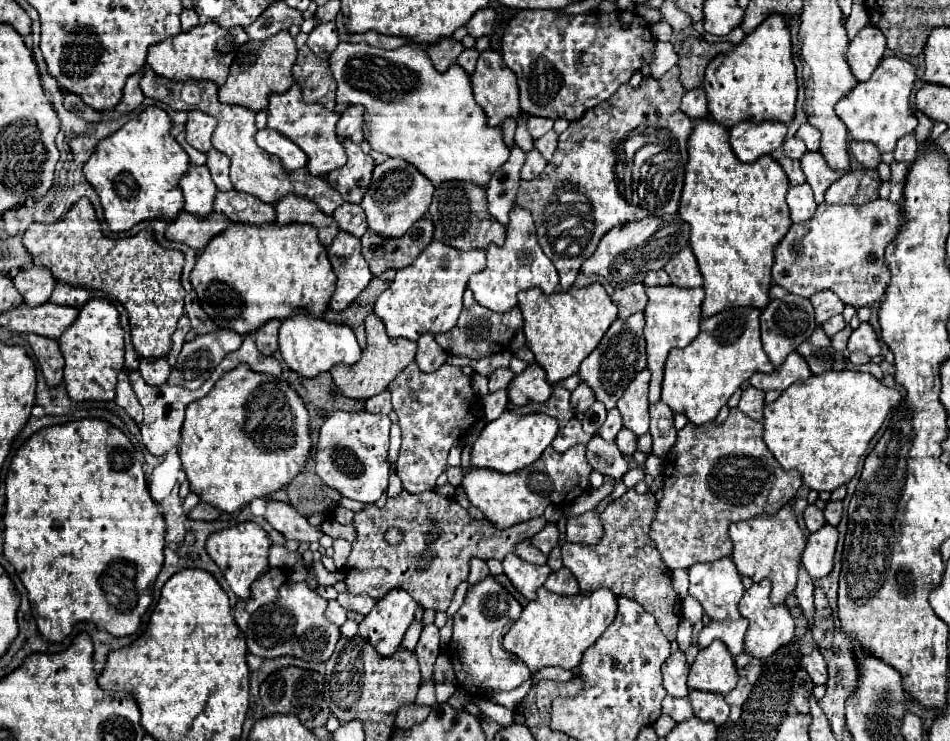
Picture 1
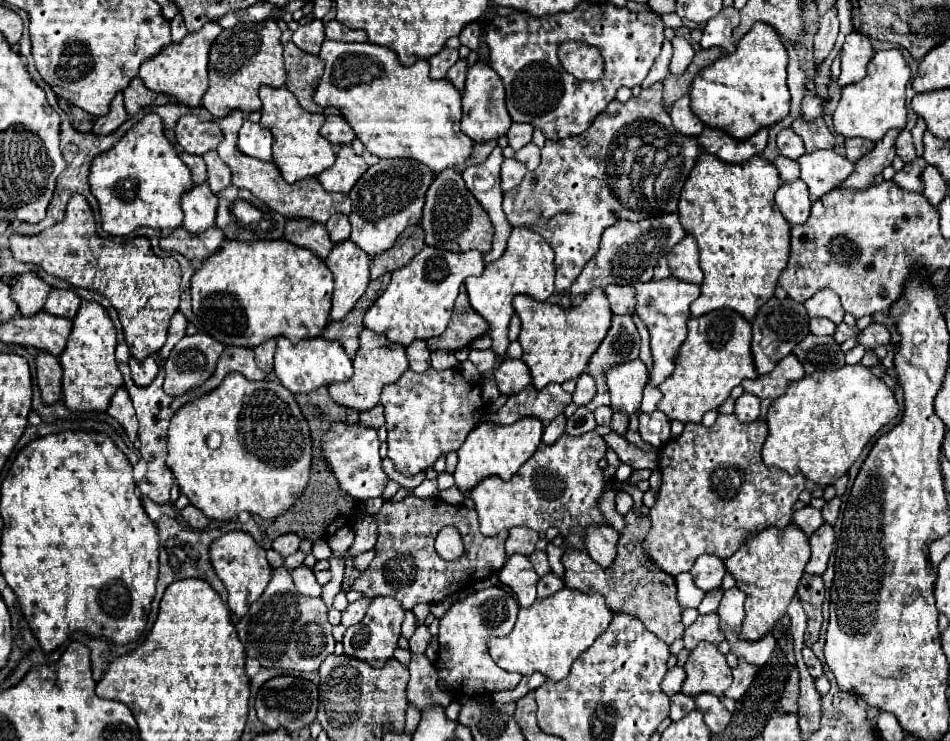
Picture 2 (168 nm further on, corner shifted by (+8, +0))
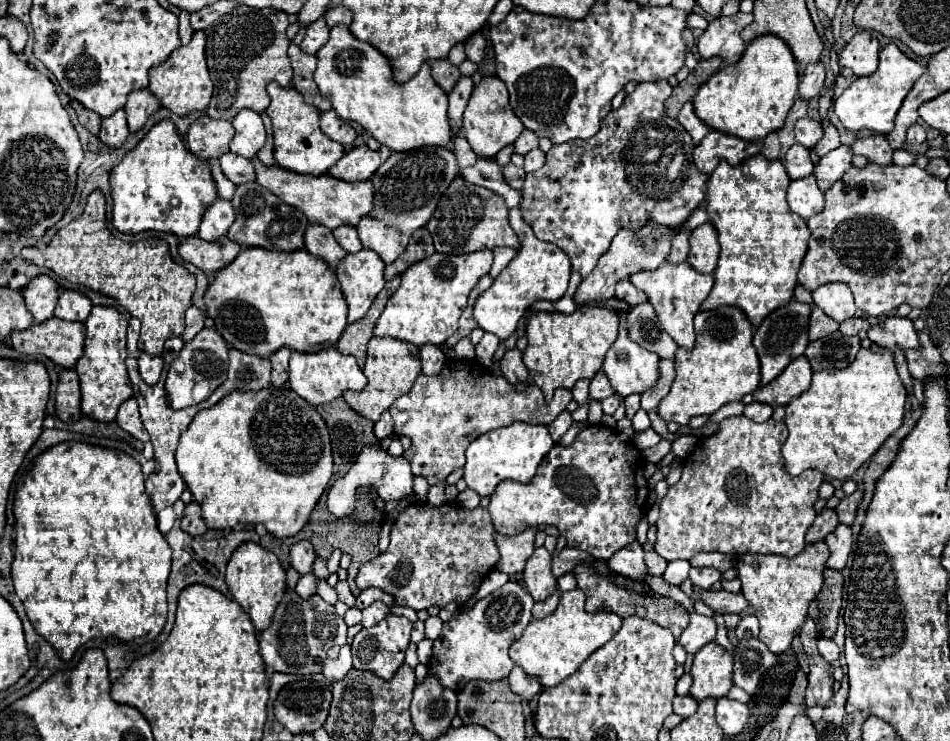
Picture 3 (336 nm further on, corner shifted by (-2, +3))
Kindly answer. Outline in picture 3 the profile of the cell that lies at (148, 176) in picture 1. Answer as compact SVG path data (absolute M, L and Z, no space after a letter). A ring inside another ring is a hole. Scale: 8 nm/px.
M165 119L157 123L145 135L145 139L111 171L111 195L111 223L117 231L165 231L177 237L193 237L199 231L203 213L217 199L217 187L209 163L201 163L191 151L187 151L173 121ZM173 199L179 201L177 207L171 205Z

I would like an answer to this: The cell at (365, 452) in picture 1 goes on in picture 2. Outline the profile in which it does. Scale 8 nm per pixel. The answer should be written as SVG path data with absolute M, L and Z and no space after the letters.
M335 422L323 432L321 454L329 464L331 472L335 474L341 490L355 500L369 500L383 494L383 488L387 484L387 474L381 468L379 446L381 442L377 438L377 430L371 426L363 426L361 422L359 424Z

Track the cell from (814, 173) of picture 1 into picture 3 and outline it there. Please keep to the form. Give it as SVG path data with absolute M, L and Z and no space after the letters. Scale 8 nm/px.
M839 145L819 159L819 163L815 165L815 177L821 191L827 191L845 173L845 169L851 167L851 157L853 151L847 145Z

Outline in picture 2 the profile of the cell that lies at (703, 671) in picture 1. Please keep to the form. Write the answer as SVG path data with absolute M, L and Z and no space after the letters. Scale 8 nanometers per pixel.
M701 642L689 654L685 672L687 678L681 686L681 692L689 696L697 696L701 692L723 696L723 692L731 686L731 668L717 646L709 642Z

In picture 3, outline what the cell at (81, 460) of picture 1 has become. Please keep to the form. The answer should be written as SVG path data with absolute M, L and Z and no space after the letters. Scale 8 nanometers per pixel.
M65 441L55 447L49 447L35 459L33 471L27 475L23 487L15 493L13 513L15 513L15 559L13 559L15 593L23 601L27 617L33 623L35 631L53 645L53 649L63 661L71 661L73 653L95 637L105 637L105 639L113 637L125 643L153 641L163 631L163 625L167 621L165 589L167 589L167 577L171 573L171 549L165 537L161 535L161 531L157 529L157 517L155 517L151 499L145 493L145 479L141 473L141 465L133 457L119 453L115 449L93 447L85 443L73 443L73 441Z

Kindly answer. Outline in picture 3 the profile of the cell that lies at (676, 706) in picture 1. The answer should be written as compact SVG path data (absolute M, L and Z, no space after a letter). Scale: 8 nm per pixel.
M687 695L687 697L675 697L673 699L673 711L677 713L677 715L681 715L683 719L685 717L691 717L695 711L697 711L697 701L691 697L691 695Z

